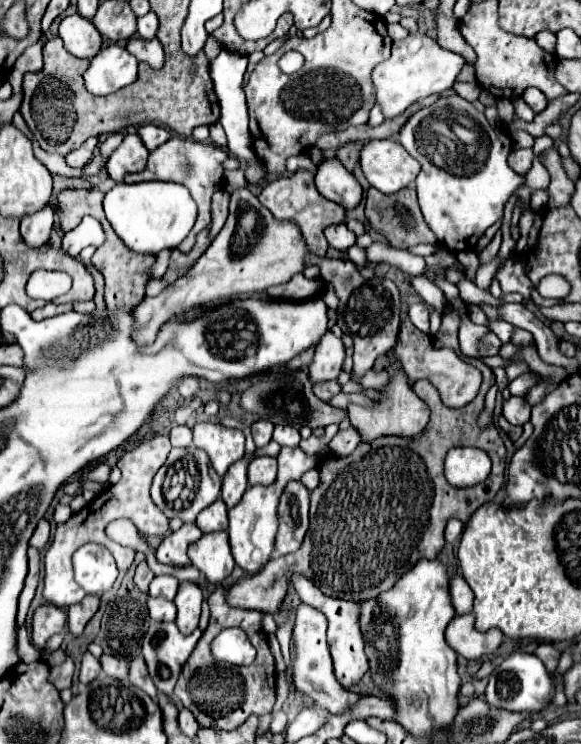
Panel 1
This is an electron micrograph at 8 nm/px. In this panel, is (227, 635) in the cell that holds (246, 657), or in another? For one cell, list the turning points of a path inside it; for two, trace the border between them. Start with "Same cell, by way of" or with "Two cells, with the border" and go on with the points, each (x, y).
Same cell, by way of (239, 648)

